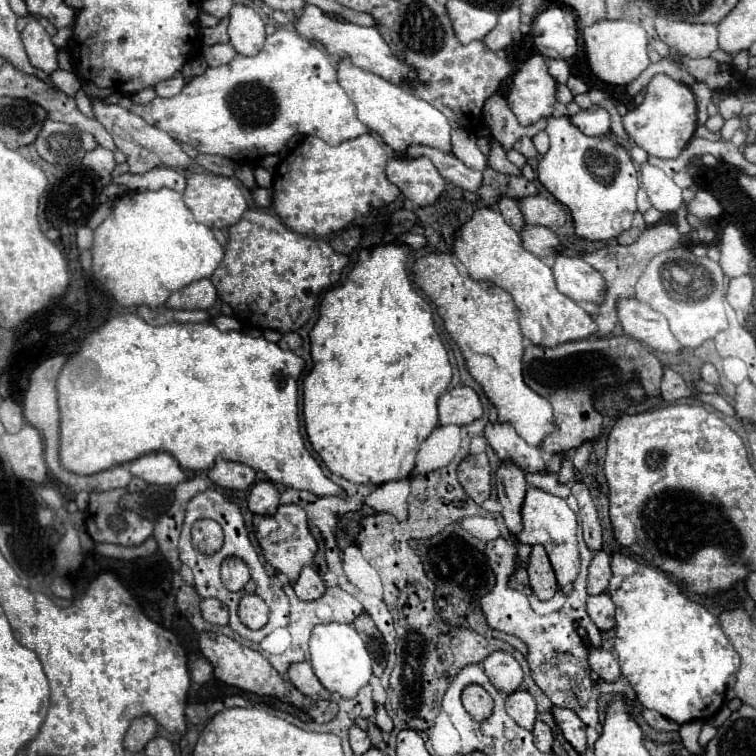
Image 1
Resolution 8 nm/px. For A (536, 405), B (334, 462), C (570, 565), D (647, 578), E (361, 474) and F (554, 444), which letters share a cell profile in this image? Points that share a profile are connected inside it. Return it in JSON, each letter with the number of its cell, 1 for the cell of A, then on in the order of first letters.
{"A":1,"B":2,"C":3,"D":4,"E":2,"F":5}

